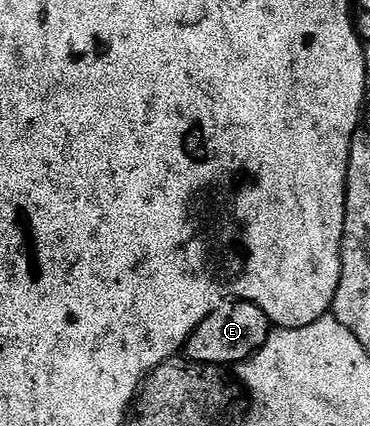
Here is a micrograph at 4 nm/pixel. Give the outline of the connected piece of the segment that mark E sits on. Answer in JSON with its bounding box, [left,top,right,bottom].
[183,299,274,369]

